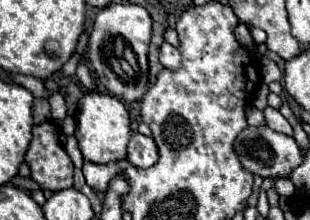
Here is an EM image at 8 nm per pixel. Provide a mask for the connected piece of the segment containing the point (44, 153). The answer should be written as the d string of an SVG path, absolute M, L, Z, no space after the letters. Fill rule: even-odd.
M47 120L33 126L33 140L25 152L31 178L47 194L73 186L73 162L59 140L61 128Z

